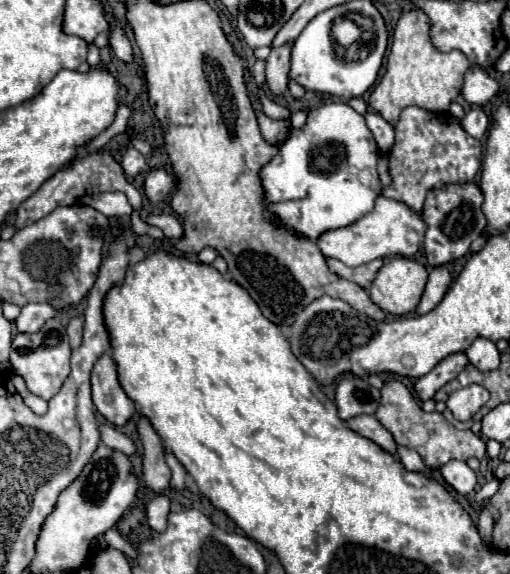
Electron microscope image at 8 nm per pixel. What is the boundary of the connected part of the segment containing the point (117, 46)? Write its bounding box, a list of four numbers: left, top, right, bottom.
[110,20,132,64]

